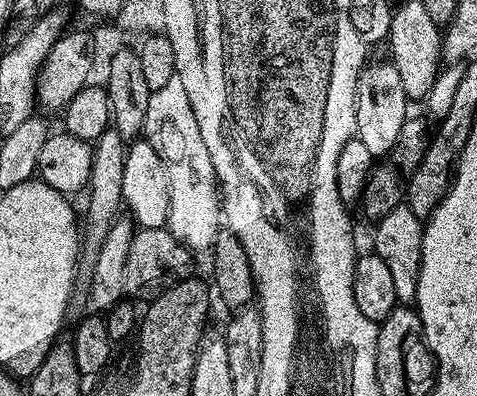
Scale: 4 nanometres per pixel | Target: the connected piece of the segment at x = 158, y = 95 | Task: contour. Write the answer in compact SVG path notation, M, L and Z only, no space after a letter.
M174 77L167 81L167 85L163 85L163 89L151 91L143 135L155 153L163 157L165 168L169 170L167 226L170 233L190 251L208 252L218 231L222 230L223 208L217 174L211 165L211 153L207 153L207 145L203 145L203 133L199 133L199 121L195 121L183 81Z

